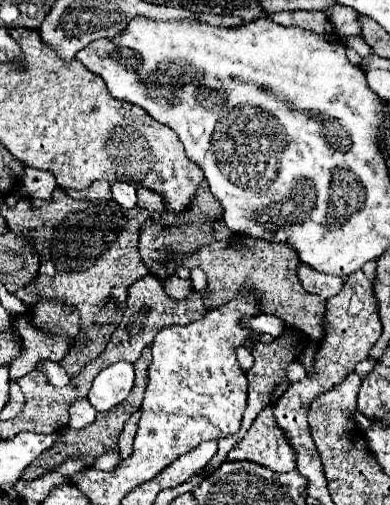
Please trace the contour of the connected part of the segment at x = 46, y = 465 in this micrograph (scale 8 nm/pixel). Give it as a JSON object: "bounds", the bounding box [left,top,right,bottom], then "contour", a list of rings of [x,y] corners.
{"bounds":[24,347,150,479],"contour":[[[146,347],[146,349],[142,351],[140,359],[134,363],[134,367],[136,367],[136,381],[134,381],[132,393],[130,393],[120,405],[116,405],[116,409],[110,409],[108,413],[98,413],[98,415],[96,415],[96,421],[90,423],[88,427],[84,427],[84,429],[72,429],[72,427],[64,429],[64,433],[62,433],[62,437],[56,441],[56,445],[54,445],[52,449],[48,449],[48,453],[42,453],[28,469],[24,469],[24,479],[32,479],[32,477],[38,477],[38,475],[44,475],[46,471],[50,471],[52,467],[60,465],[62,461],[66,461],[66,459],[70,459],[70,457],[82,457],[86,465],[92,465],[92,461],[94,461],[98,455],[102,455],[102,453],[108,451],[108,449],[116,449],[118,435],[120,435],[120,431],[122,431],[126,419],[128,419],[134,411],[138,411],[140,405],[142,405],[142,397],[144,397],[144,389],[146,389],[146,381],[148,381],[148,365],[150,365],[150,347]]]}

